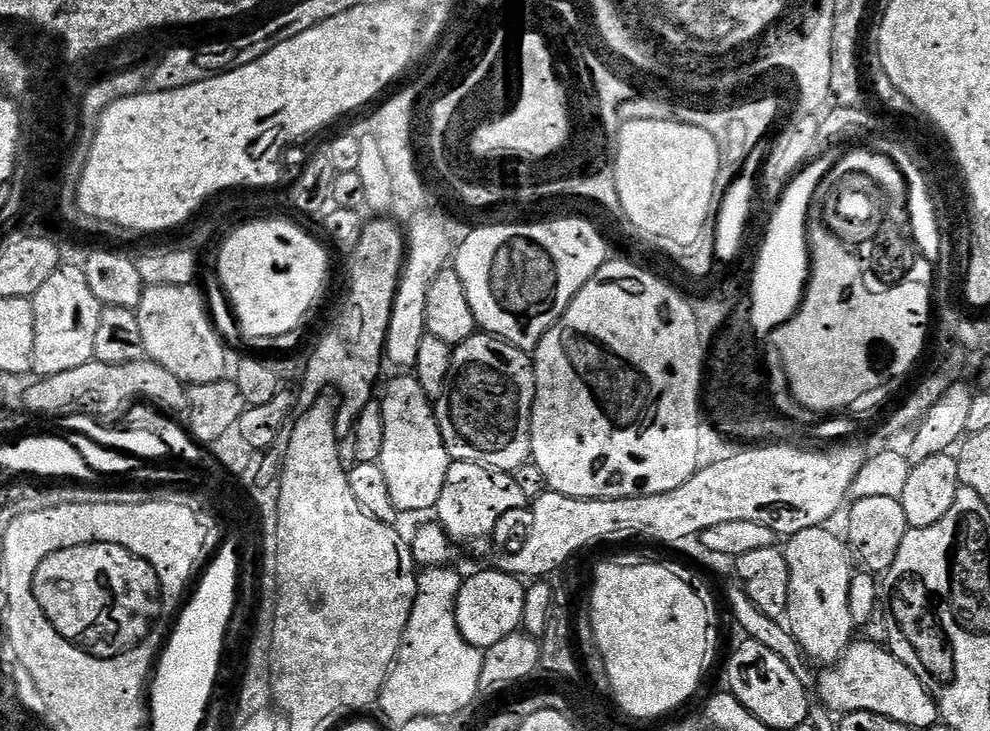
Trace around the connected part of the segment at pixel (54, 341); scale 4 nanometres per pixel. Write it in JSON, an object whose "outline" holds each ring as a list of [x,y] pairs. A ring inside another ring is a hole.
{"outline":[[[79,263],[68,264],[56,268],[42,286],[30,298],[34,306],[34,358],[32,372],[37,377],[62,374],[66,370],[74,370],[83,364],[91,364],[95,354],[95,338],[98,333],[102,305],[98,298],[94,298],[94,290],[90,290],[90,282],[86,282],[86,274]]]}

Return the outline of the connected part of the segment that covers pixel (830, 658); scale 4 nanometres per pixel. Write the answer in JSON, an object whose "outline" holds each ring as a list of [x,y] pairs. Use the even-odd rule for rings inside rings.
{"outline":[[[827,527],[802,530],[787,537],[782,551],[790,570],[790,602],[786,623],[794,639],[808,656],[831,666],[853,643],[854,625],[850,614],[850,582],[854,575],[850,548]]]}

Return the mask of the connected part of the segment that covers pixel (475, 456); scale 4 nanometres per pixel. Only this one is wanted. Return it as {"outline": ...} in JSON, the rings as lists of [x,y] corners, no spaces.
{"outline":[[[477,334],[466,338],[466,342],[455,345],[452,350],[452,369],[448,375],[448,386],[444,395],[435,401],[436,421],[442,430],[442,438],[446,442],[446,450],[453,460],[465,460],[481,464],[487,468],[497,468],[499,472],[515,473],[517,468],[532,460],[532,407],[536,401],[536,370],[534,360],[529,353],[523,352],[521,348],[515,348],[513,344],[507,344],[505,340],[491,334]]]}

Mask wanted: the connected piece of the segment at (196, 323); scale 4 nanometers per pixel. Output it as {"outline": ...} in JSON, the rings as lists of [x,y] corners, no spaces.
{"outline":[[[187,284],[186,286],[154,286],[153,288],[145,287],[142,298],[140,299],[140,305],[134,309],[137,320],[138,327],[141,331],[142,342],[144,343],[144,350],[147,359],[153,360],[158,366],[166,366],[166,370],[170,370],[170,374],[174,374],[174,378],[178,378],[186,386],[191,386],[194,384],[209,384],[210,382],[218,382],[219,380],[225,379],[227,370],[230,368],[230,360],[228,364],[228,352],[224,349],[224,344],[220,341],[220,336],[216,333],[216,328],[212,325],[212,320],[208,317],[208,308],[204,305],[204,296],[202,293],[196,289],[196,286],[192,284]]]}

